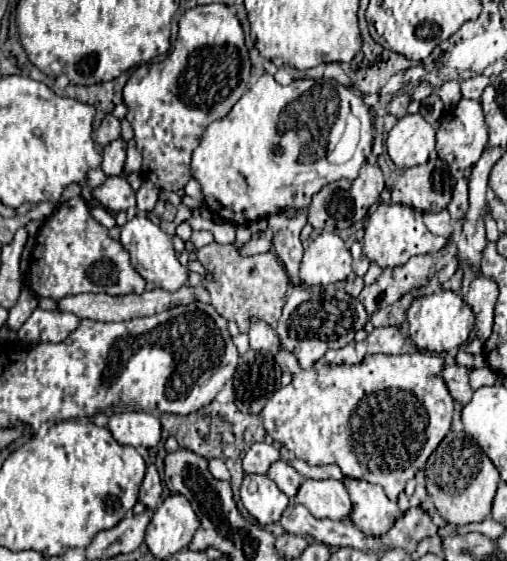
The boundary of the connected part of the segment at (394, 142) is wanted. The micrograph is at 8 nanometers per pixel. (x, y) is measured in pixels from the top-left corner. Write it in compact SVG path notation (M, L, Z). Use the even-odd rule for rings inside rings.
M404 115L386 139L388 155L398 169L408 169L437 157L436 129L422 115Z

